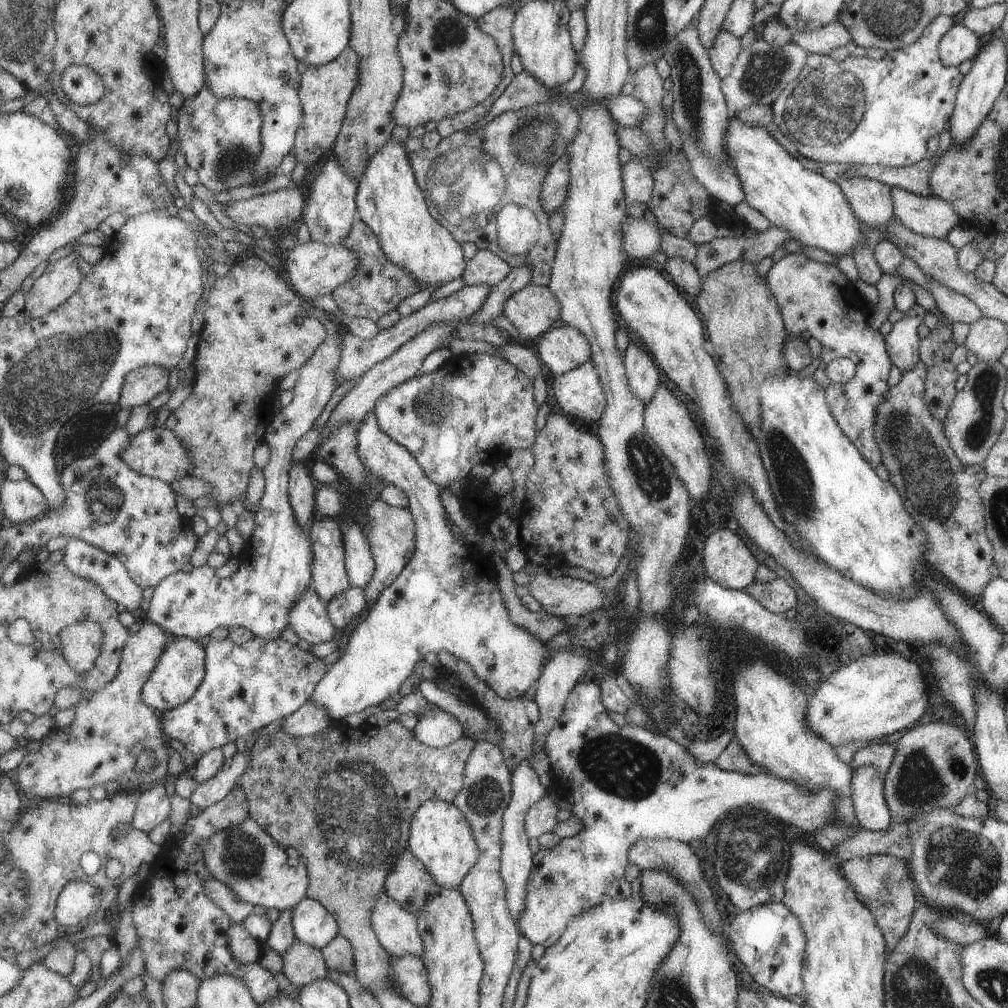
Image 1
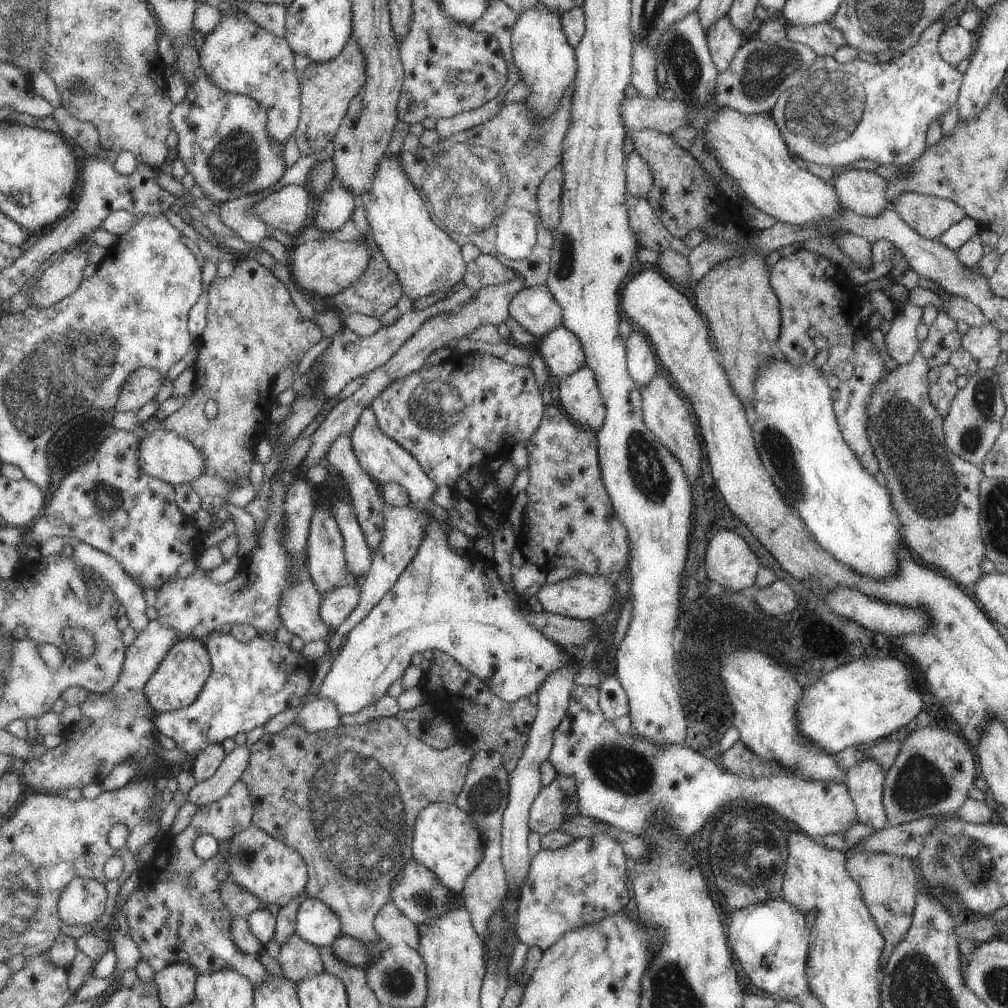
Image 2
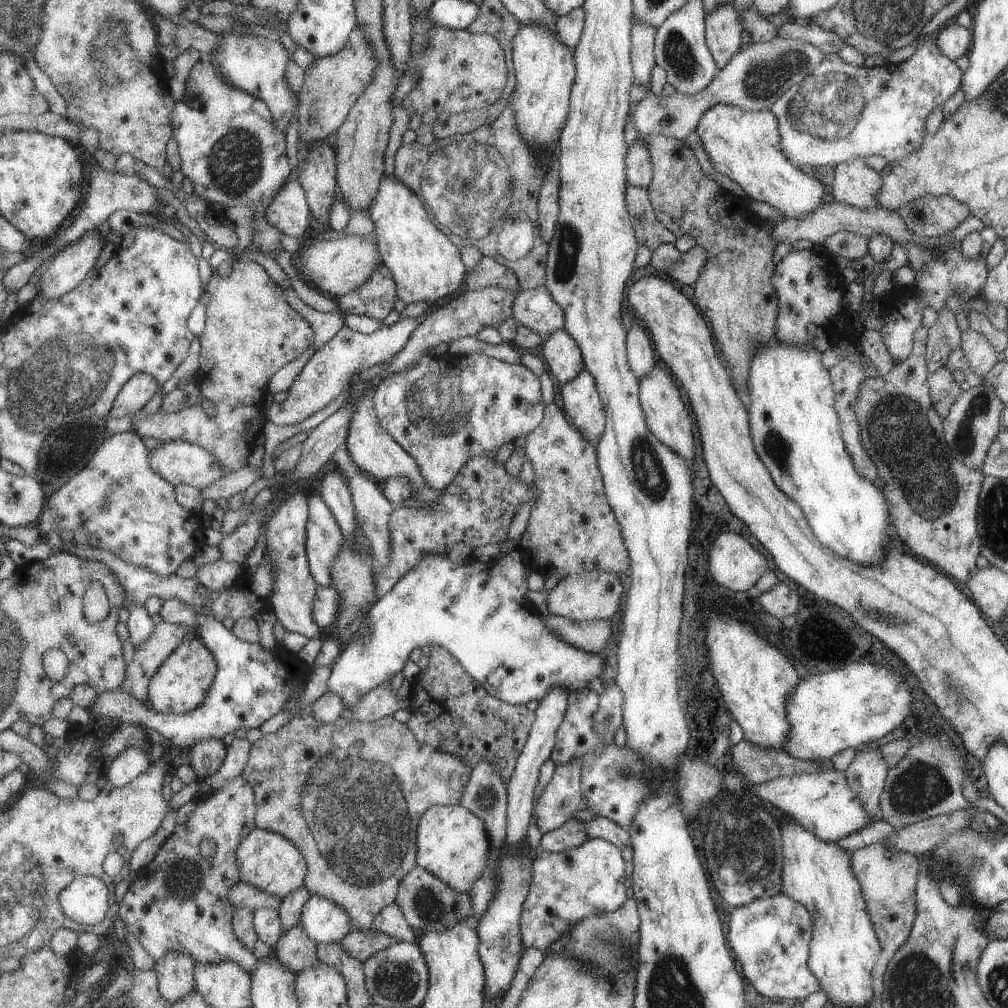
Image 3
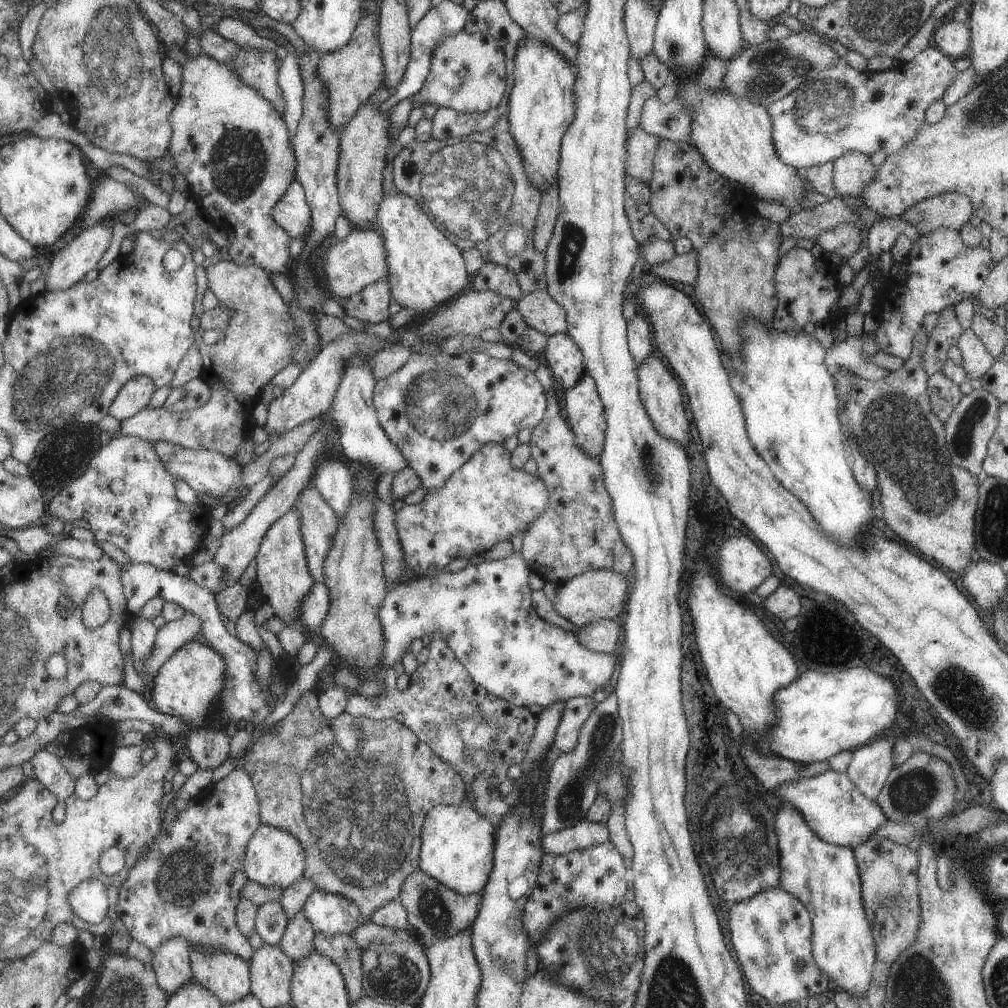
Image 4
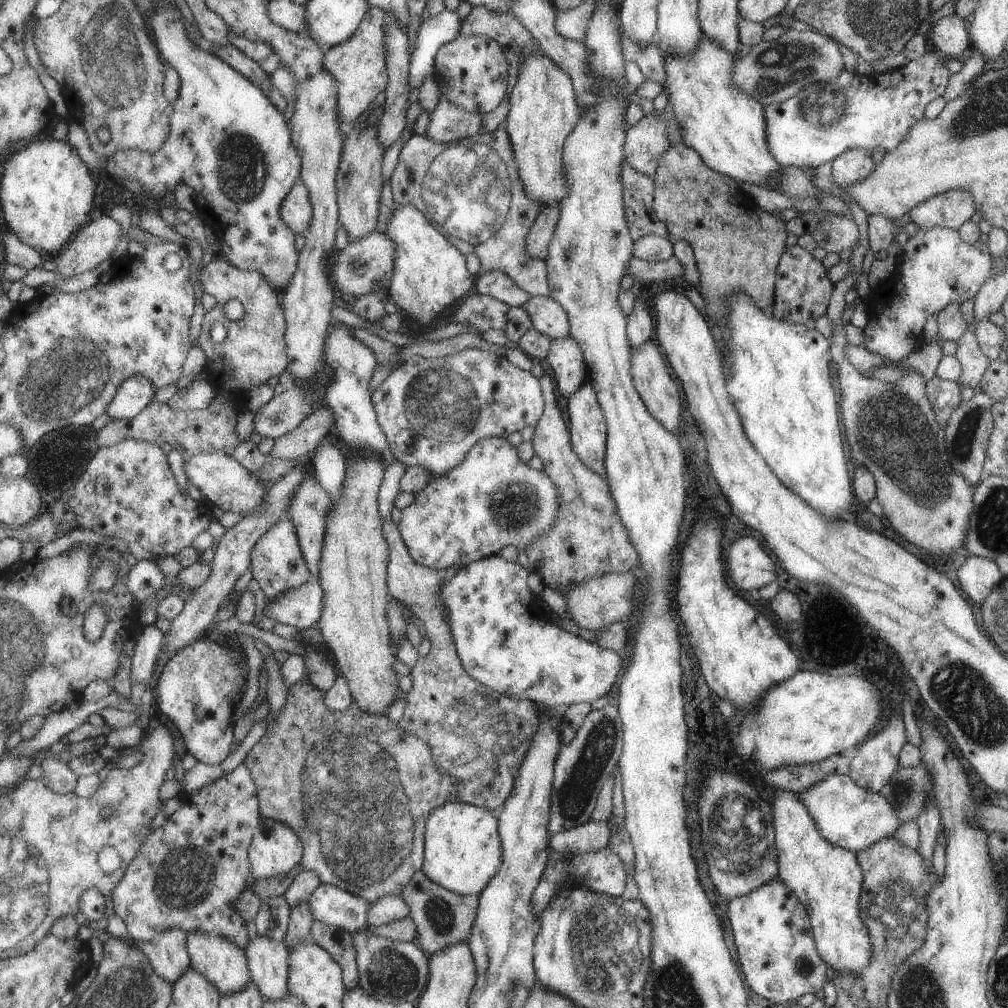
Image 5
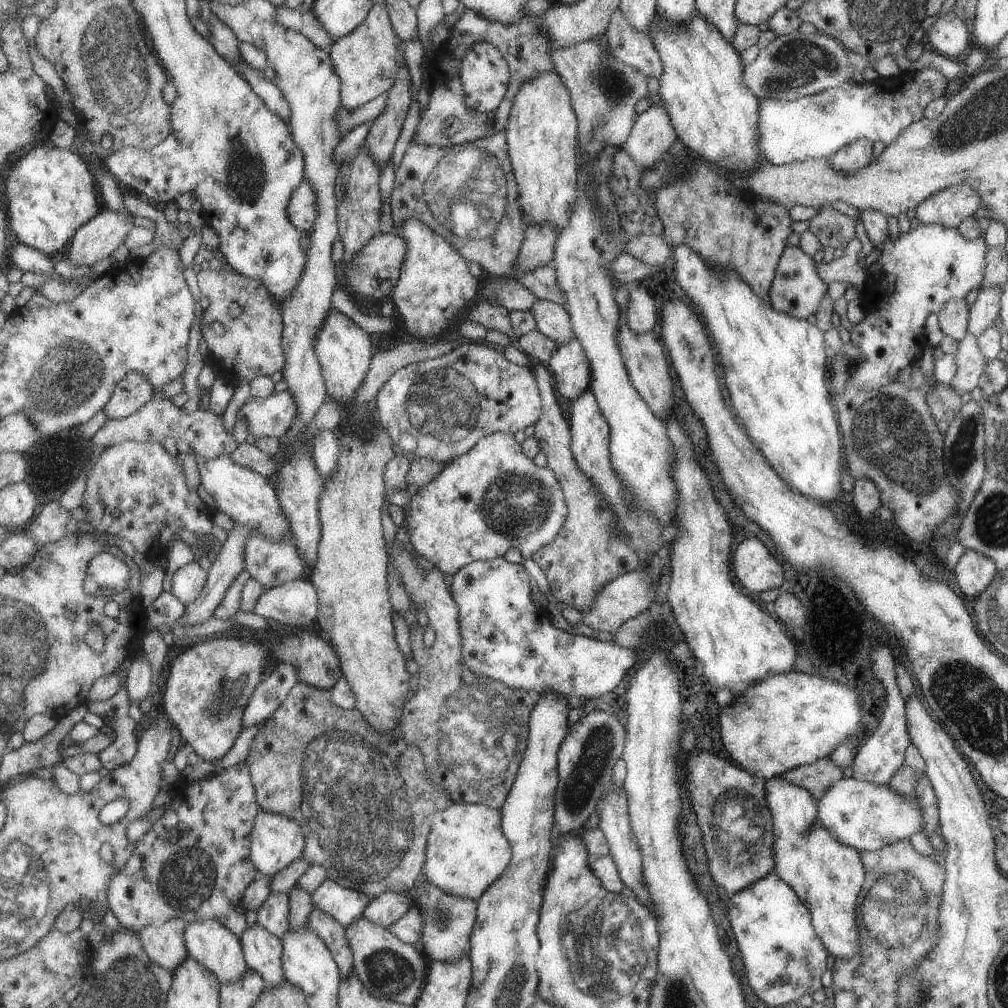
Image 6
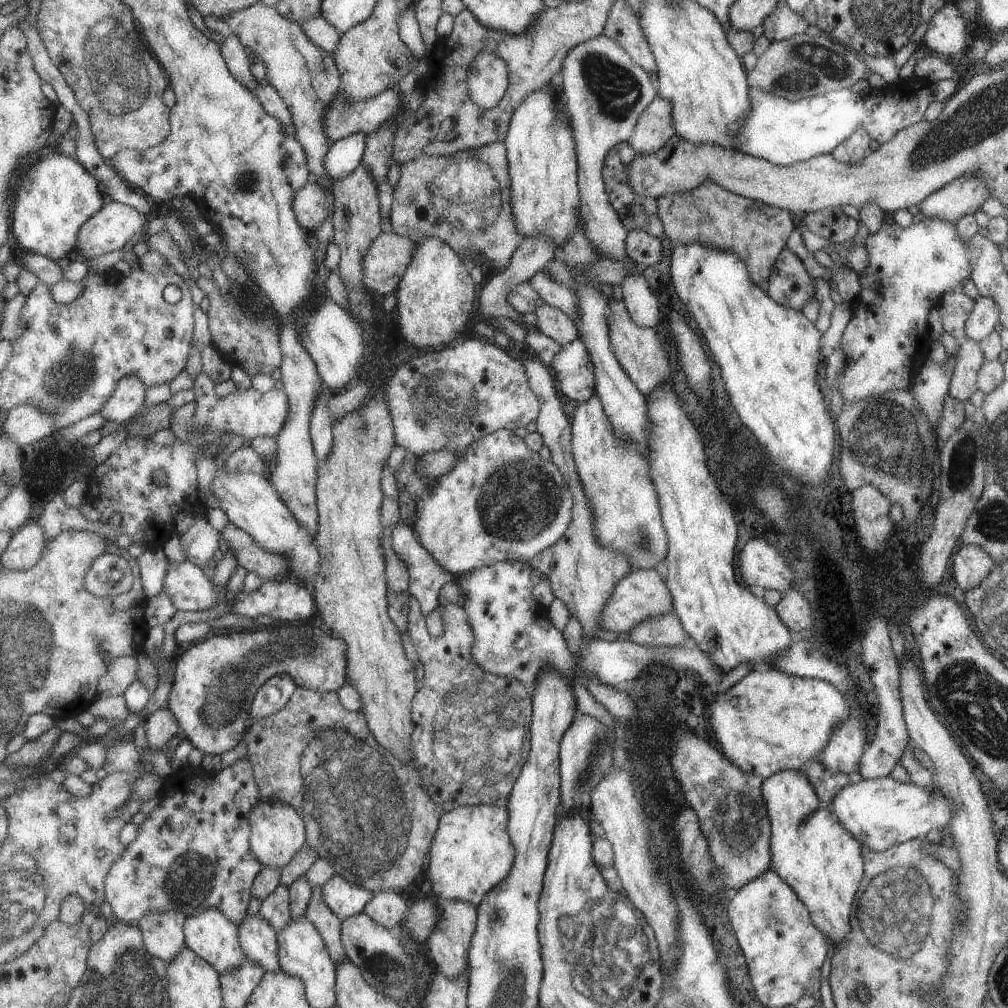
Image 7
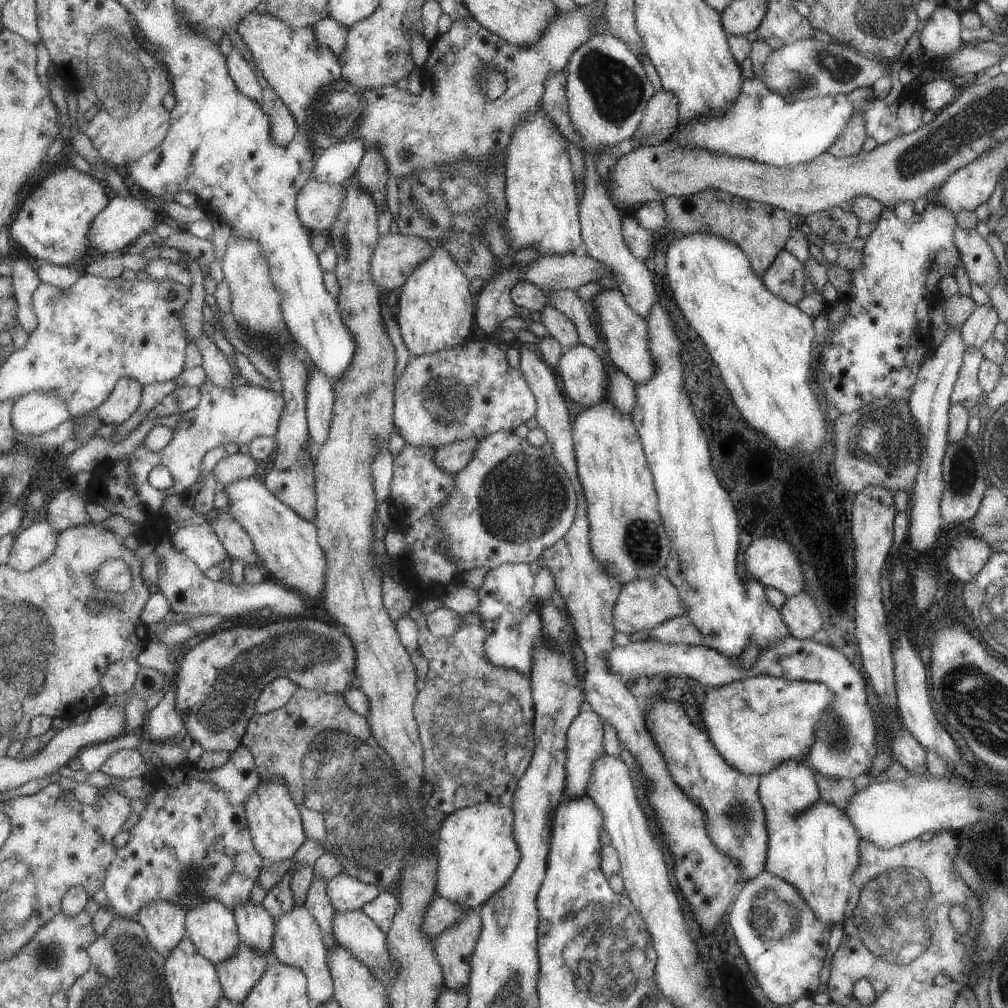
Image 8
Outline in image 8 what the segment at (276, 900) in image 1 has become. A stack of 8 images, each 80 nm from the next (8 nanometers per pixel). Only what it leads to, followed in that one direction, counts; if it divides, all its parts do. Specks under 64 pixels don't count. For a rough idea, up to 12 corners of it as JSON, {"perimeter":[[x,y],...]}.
{"perimeter":[[281,777],[261,783],[246,809],[265,862],[292,859],[308,839]]}

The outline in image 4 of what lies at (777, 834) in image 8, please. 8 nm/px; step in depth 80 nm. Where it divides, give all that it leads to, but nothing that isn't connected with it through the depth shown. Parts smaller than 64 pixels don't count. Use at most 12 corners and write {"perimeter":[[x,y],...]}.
{"perimeter":[[775,814],[782,882],[833,988],[864,997],[877,952],[854,849]]}

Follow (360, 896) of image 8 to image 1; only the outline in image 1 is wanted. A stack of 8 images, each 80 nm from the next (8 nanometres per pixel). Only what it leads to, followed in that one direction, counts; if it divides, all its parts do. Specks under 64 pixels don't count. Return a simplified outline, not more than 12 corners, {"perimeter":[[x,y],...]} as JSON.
{"perimeter":[[309,896],[294,907],[297,941],[318,949],[340,935],[334,913]]}

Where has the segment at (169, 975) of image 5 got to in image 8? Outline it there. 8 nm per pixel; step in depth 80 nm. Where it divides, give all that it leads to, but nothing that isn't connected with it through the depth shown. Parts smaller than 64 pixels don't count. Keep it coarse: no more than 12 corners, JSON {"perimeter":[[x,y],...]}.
{"perimeter":[[155,899],[136,919],[168,957],[186,938],[189,910]]}

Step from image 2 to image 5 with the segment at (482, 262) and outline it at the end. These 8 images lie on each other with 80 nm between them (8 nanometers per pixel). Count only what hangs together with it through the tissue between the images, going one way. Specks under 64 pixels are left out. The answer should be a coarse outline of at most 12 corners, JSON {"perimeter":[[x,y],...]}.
{"perimeter":[[480,271],[475,292],[522,307],[530,297],[506,274]]}

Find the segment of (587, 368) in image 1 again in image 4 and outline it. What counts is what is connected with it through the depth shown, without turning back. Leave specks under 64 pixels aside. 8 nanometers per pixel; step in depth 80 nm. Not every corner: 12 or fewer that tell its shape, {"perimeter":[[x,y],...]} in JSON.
{"perimeter":[[594,380],[564,390],[575,442],[598,459],[606,417]]}

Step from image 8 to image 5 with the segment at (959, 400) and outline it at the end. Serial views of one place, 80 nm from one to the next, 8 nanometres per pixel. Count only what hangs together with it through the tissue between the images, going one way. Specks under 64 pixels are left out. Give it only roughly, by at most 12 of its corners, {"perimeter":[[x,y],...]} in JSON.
{"perimeter":[[969,328],[958,338],[954,358],[962,388],[974,388],[990,360]]}

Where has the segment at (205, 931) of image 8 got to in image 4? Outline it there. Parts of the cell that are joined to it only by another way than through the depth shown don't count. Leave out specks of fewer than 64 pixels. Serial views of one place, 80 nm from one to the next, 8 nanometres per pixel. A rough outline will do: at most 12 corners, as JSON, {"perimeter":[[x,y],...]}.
{"perimeter":[[190,945],[194,980],[223,1005],[252,992],[250,962]]}

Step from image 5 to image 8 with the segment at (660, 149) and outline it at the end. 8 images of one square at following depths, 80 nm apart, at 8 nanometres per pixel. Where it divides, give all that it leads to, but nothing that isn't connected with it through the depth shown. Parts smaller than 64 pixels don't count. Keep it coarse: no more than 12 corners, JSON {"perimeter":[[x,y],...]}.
{"perimeter":[[651,95],[638,130],[638,146],[658,145],[677,124],[677,97]]}

